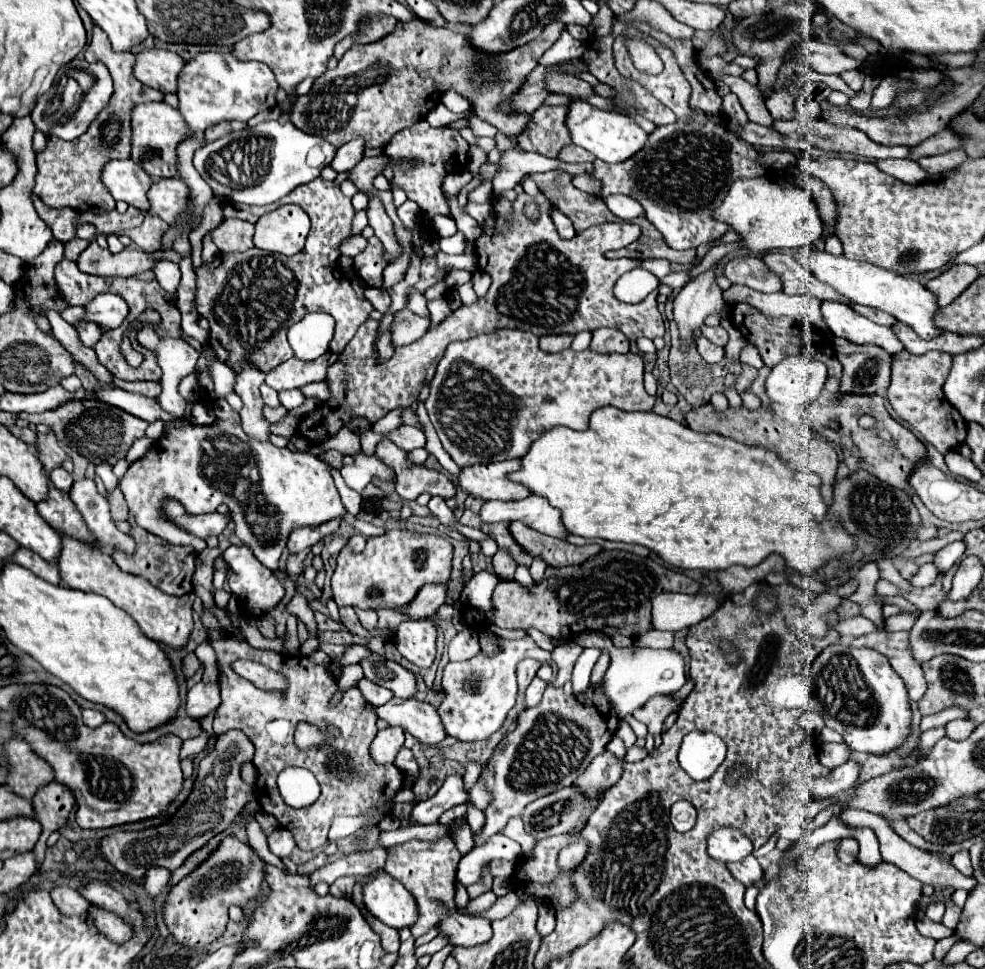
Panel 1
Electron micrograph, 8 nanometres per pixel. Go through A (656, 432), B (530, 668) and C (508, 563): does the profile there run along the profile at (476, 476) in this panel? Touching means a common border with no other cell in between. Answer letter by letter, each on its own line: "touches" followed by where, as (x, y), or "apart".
A: touches (516, 481)
B: apart
C: apart

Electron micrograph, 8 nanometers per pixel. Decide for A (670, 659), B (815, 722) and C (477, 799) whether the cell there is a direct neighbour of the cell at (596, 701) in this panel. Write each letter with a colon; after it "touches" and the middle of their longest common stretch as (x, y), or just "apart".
A: touches (602, 689)
B: apart
C: touches (488, 792)

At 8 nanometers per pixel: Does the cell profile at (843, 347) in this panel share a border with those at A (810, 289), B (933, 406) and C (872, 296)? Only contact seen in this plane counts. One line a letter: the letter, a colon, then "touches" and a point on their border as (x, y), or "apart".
A: apart
B: touches (890, 377)
C: apart

